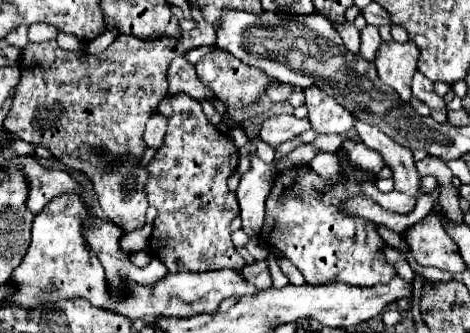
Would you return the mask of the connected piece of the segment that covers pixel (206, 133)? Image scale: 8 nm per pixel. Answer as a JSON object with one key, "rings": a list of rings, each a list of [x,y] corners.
{"rings":[[[177,94],[161,100],[157,112],[163,114],[169,124],[163,146],[147,164],[149,180],[145,184],[145,194],[149,204],[159,212],[149,242],[153,254],[165,262],[169,272],[177,272],[177,266],[189,268],[189,272],[209,272],[223,268],[241,270],[245,266],[245,260],[235,252],[235,246],[231,242],[231,220],[239,216],[239,202],[237,196],[227,188],[227,178],[235,172],[239,162],[239,150],[235,142],[227,134],[219,132],[203,114],[201,104],[187,94]]]}

